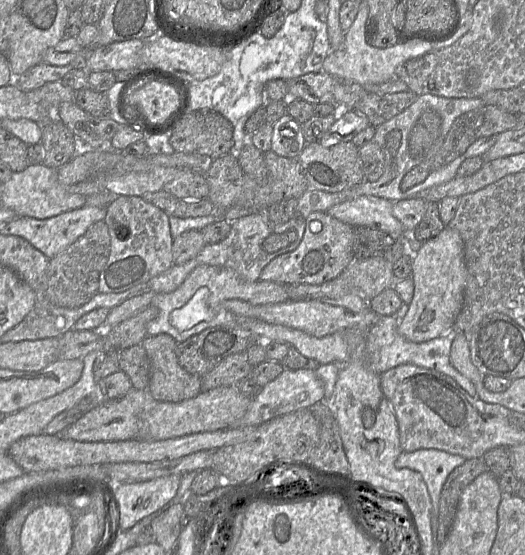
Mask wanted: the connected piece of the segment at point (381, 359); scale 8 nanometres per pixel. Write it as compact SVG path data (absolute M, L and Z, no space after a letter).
M377 316L376 323L364 335L364 348L362 349L362 362L370 371L381 374L400 365L413 364L415 366L435 370L451 377L465 392L475 397L476 388L472 382L464 377L450 362L450 349L457 336L455 328L448 329L442 336L422 342L414 343L405 340L398 333L395 316Z

